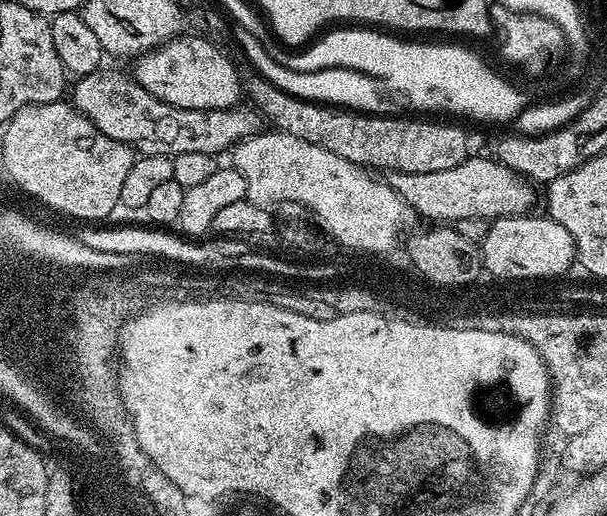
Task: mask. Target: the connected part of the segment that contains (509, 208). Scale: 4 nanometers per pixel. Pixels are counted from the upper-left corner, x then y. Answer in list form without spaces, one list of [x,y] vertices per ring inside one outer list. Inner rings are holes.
[[[470,156],[464,158],[455,168],[443,168],[443,172],[392,172],[388,175],[387,181],[402,200],[409,205],[410,211],[422,219],[433,224],[456,224],[459,220],[479,216],[480,218],[506,218],[516,214],[528,214],[533,207],[534,183],[527,178],[522,178],[511,168],[507,168],[496,157],[476,158]]]

